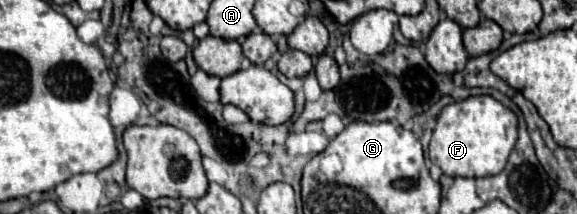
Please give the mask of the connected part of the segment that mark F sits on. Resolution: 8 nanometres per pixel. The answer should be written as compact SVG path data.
M490 95L468 97L464 101L454 101L440 111L428 145L428 157L442 169L444 175L488 177L504 169L508 155L516 145L516 137L518 119L508 107L504 107Z

